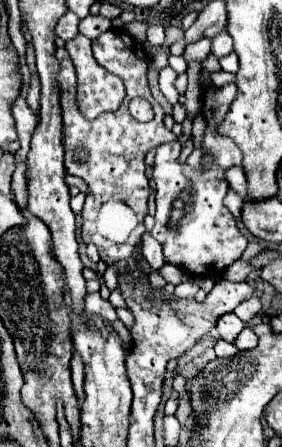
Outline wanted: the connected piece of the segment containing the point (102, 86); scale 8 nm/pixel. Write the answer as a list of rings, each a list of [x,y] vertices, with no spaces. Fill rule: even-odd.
[[[77,34],[75,40],[67,40],[65,42],[65,48],[77,68],[77,78],[79,78],[79,86],[77,86],[77,102],[79,102],[79,110],[83,112],[83,116],[87,116],[89,120],[97,118],[99,114],[107,112],[107,110],[117,110],[125,98],[125,86],[123,86],[123,80],[109,74],[107,70],[103,70],[95,58],[93,58],[93,52],[91,52],[91,40],[83,34]]]

